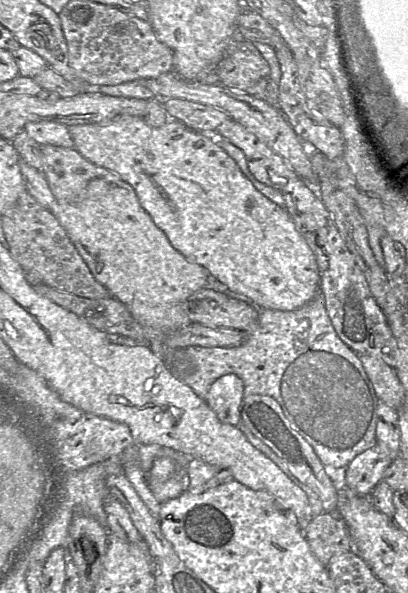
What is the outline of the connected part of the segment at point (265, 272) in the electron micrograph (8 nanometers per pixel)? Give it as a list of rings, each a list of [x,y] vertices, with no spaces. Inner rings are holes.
[[[131,115],[119,116],[106,124],[74,125],[68,129],[74,143],[73,148],[88,161],[110,170],[127,182],[136,192],[141,206],[150,215],[154,223],[165,233],[172,246],[189,261],[205,268],[210,276],[224,283],[230,291],[248,297],[251,303],[258,308],[280,311],[298,309],[320,293],[321,276],[315,254],[304,236],[297,230],[287,210],[266,198],[254,187],[213,135],[189,129],[182,122],[175,119],[170,119],[163,126],[155,128],[149,126],[144,118]]]

